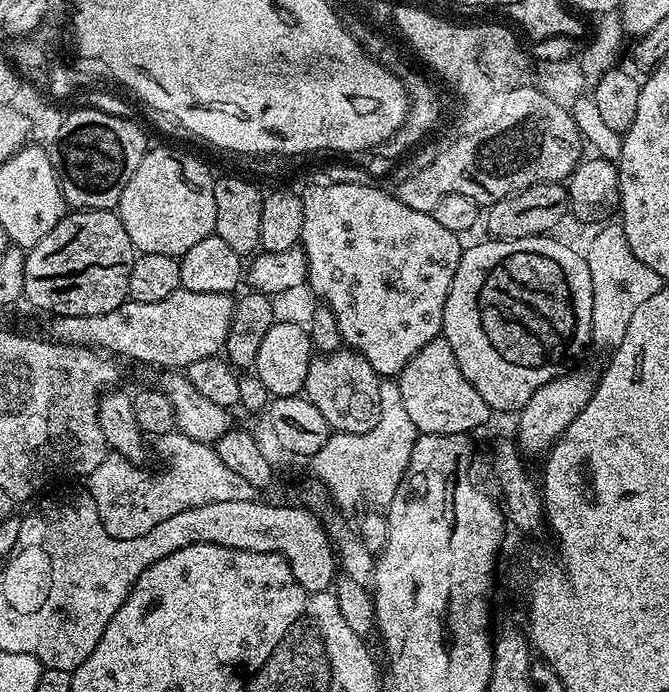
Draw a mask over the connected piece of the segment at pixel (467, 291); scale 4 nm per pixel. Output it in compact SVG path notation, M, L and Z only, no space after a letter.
M551 235L527 236L517 240L498 240L495 238L484 238L481 244L472 244L463 249L460 253L458 270L454 274L454 282L450 286L450 294L446 298L444 307L444 330L443 339L450 342L450 350L454 350L454 358L458 358L458 366L462 374L482 394L482 398L487 402L493 413L512 412L523 408L526 402L542 386L546 386L552 380L564 375L573 367L572 364L584 352L584 347L592 344L592 292L590 270L587 268L585 257L580 252L576 253L568 244L563 244L560 240L551 240Z

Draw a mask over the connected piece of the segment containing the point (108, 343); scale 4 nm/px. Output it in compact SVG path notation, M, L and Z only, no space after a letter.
M180 287L170 294L170 298L162 298L162 302L127 299L106 314L55 317L51 321L51 335L62 344L79 344L105 353L117 352L120 356L158 364L166 370L184 370L189 364L198 362L198 358L223 353L235 309L236 300L227 292L198 294Z

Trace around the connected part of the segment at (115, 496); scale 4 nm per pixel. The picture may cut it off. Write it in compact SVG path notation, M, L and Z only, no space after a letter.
M179 430L167 432L159 437L160 452L164 455L164 469L161 472L147 472L139 468L139 463L130 461L119 454L109 454L96 470L86 477L86 490L94 498L94 506L98 506L98 518L102 518L102 526L106 526L108 535L116 540L133 540L144 536L158 522L166 522L170 514L178 514L184 508L193 508L199 504L210 502L242 502L243 500L255 500L258 490L246 482L246 478L238 478L222 458L218 458L215 447L208 446L201 450L189 443L188 435Z

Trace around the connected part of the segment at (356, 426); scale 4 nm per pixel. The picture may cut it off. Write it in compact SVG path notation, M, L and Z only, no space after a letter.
M341 346L332 353L313 355L310 370L306 370L303 395L318 406L333 433L366 434L366 430L374 430L374 426L378 426L378 418L382 414L381 383L381 377L376 375L363 354Z

